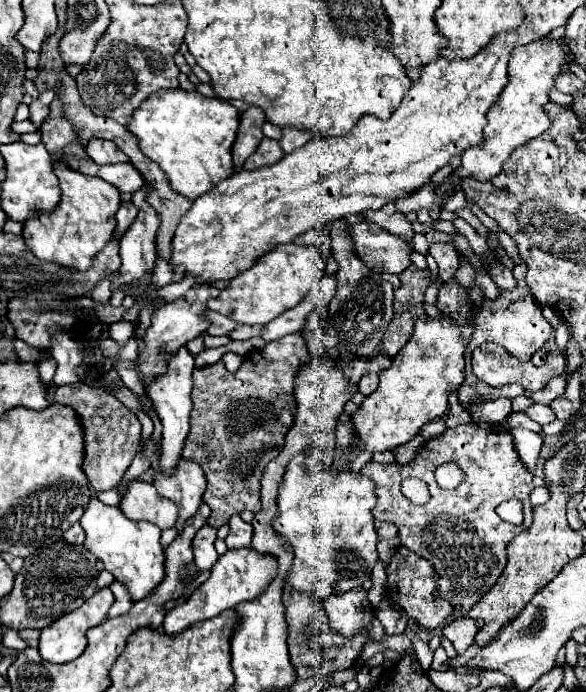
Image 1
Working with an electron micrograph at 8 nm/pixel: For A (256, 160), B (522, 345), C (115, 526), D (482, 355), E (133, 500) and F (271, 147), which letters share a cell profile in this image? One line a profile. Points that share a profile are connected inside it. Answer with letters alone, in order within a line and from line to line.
A F
B
C
D
E

